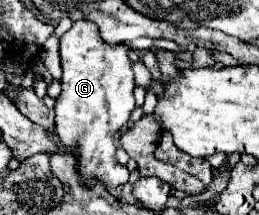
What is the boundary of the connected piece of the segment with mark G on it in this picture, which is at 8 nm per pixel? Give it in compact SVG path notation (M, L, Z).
M89 20L73 22L73 26L61 36L61 68L63 68L61 86L63 90L55 104L55 132L59 134L63 144L77 148L79 170L81 170L81 176L89 184L95 184L95 180L101 180L105 186L119 186L129 180L129 170L119 168L115 162L115 144L113 144L113 134L129 122L129 114L135 108L133 62L129 60L129 52L131 48L127 44L115 44L115 46L105 44L99 36L97 24Z

